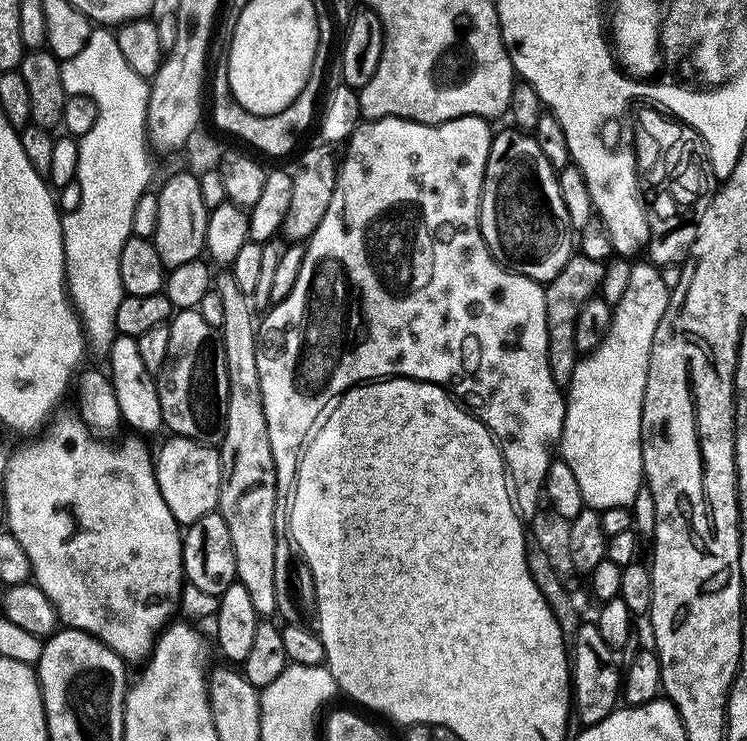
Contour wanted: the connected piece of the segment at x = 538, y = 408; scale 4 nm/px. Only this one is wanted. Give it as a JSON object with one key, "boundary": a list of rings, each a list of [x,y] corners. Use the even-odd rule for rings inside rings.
{"boundary":[[[387,116],[381,120],[361,123],[347,141],[348,153],[344,156],[344,165],[341,163],[338,168],[334,198],[315,234],[307,241],[308,253],[302,256],[297,281],[286,298],[273,303],[265,314],[264,321],[261,319],[258,324],[258,376],[262,382],[262,404],[270,430],[270,450],[274,453],[277,501],[291,502],[294,498],[296,468],[300,465],[301,455],[318,421],[333,401],[358,384],[403,378],[425,380],[448,389],[463,407],[488,427],[488,431],[495,436],[500,451],[504,453],[504,467],[508,470],[510,484],[514,489],[516,511],[525,522],[531,522],[537,516],[541,507],[540,500],[542,504],[544,479],[554,459],[552,448],[554,452],[559,445],[560,436],[564,433],[566,396],[561,385],[557,384],[548,361],[545,285],[541,281],[523,276],[520,272],[509,270],[493,258],[492,251],[488,249],[480,233],[480,191],[494,135],[494,128],[488,124],[491,123],[483,116],[463,116],[437,125],[419,124],[413,120]]]}

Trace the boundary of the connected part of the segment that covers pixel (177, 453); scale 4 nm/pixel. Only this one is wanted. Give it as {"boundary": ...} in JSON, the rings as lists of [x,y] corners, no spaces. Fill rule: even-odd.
{"boundary":[[[169,435],[167,439],[160,453],[157,451],[154,456],[158,490],[162,490],[162,498],[166,498],[170,514],[174,514],[181,526],[187,526],[219,509],[224,468],[220,465],[220,453],[213,445],[200,444],[185,436]]]}

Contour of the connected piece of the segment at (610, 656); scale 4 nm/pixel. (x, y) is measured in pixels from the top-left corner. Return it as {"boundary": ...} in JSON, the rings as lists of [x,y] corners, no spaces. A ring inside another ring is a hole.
{"boundary":[[[581,623],[576,629],[574,641],[576,648],[574,644],[574,651],[570,656],[574,713],[581,725],[597,724],[618,707],[622,696],[622,664],[616,661],[617,653],[606,643],[595,623]]]}

